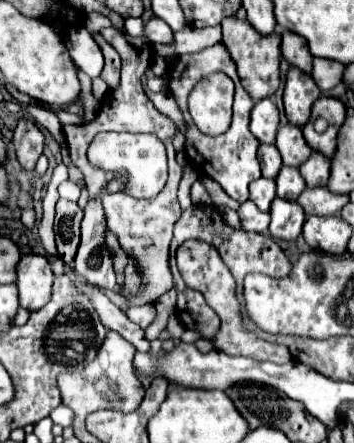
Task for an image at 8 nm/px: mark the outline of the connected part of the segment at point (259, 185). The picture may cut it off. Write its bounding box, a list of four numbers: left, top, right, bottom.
[249,179,275,211]

